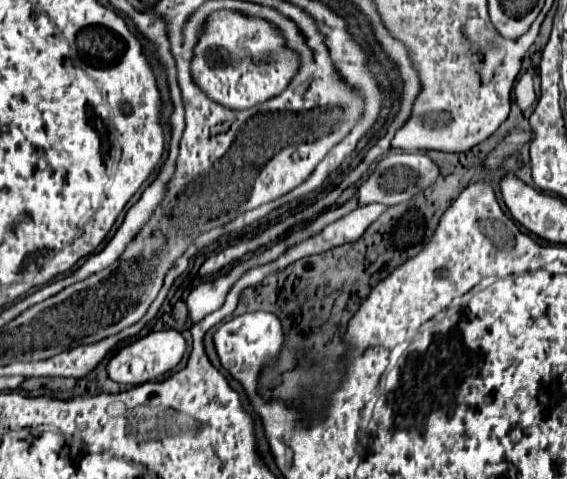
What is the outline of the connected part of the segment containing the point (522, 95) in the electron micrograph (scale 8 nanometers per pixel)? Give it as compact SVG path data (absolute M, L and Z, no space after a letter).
M522 74L518 84L514 86L514 98L520 110L528 110L536 98L534 88L532 88L532 76L530 74Z

